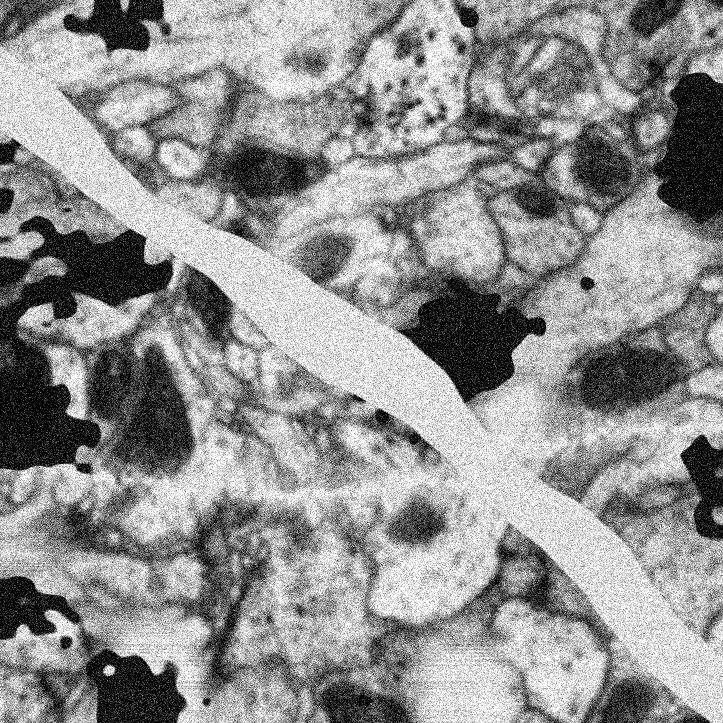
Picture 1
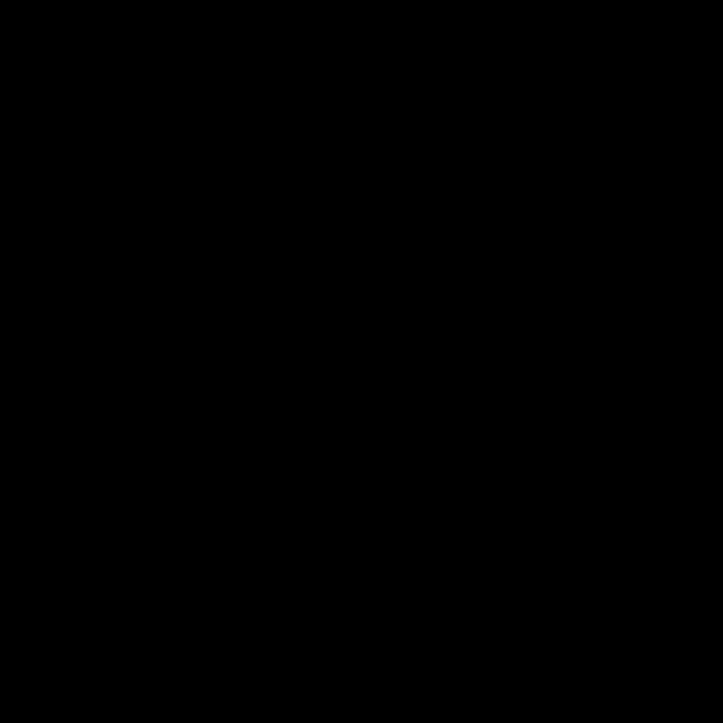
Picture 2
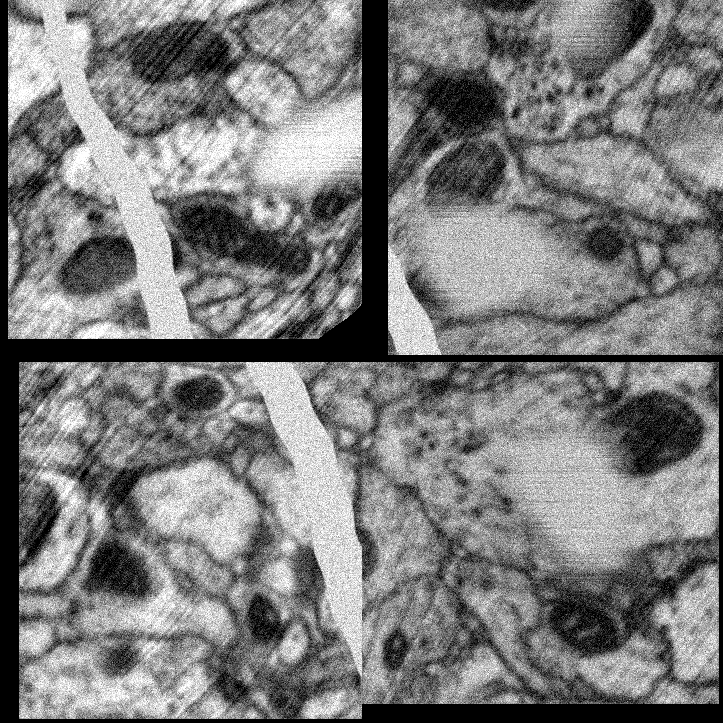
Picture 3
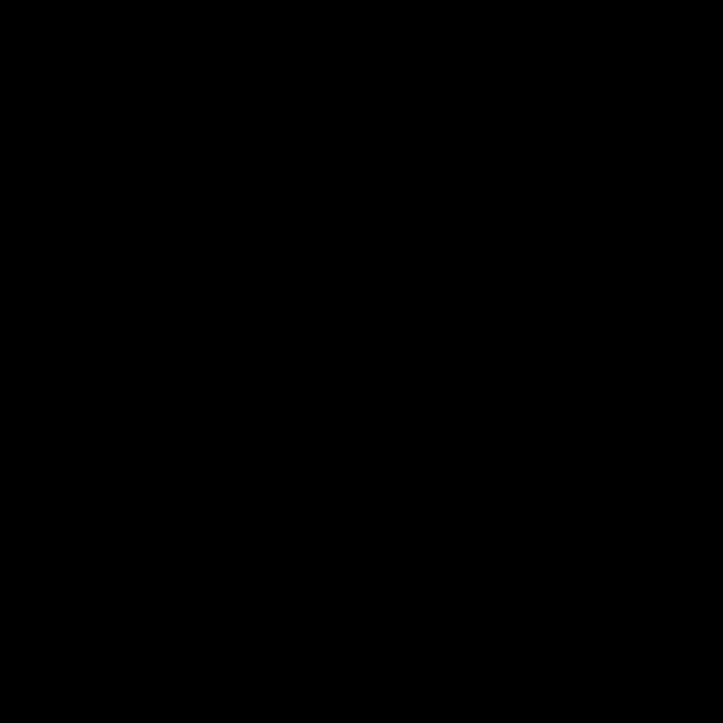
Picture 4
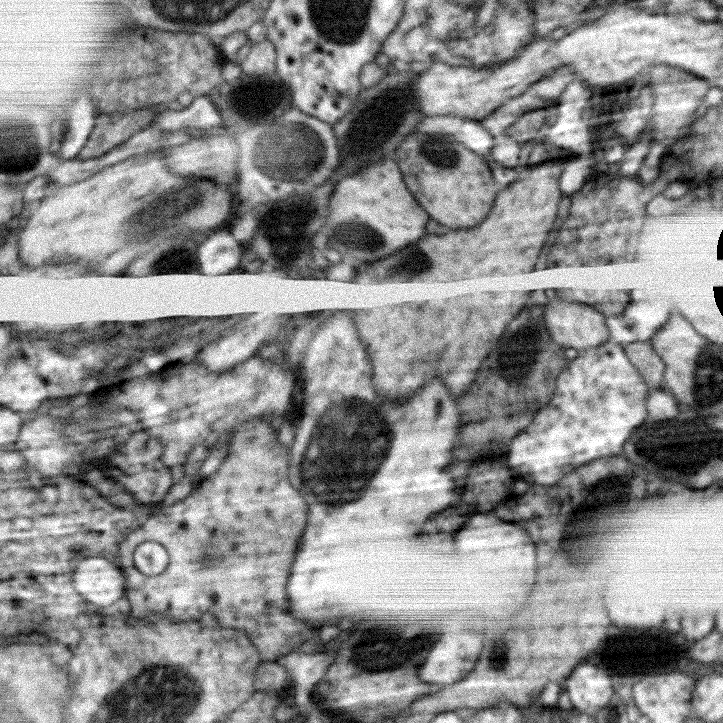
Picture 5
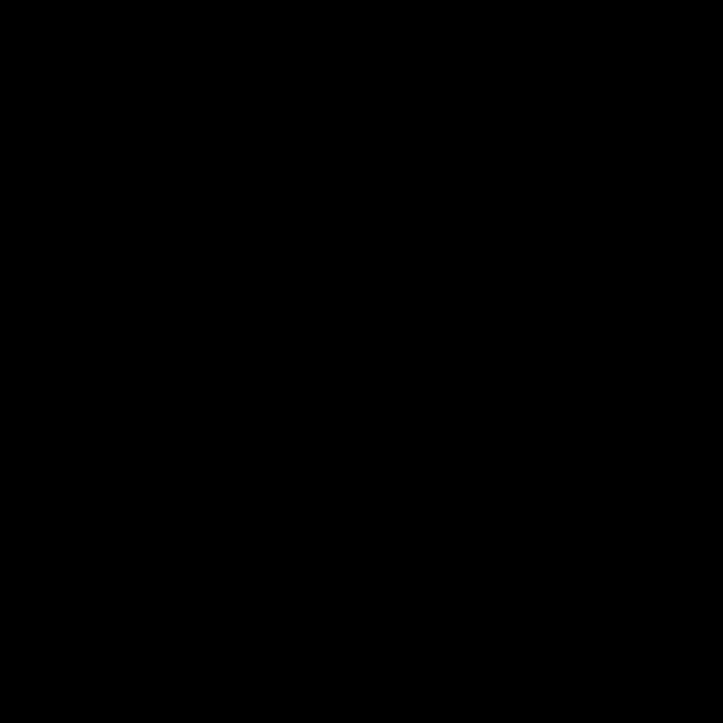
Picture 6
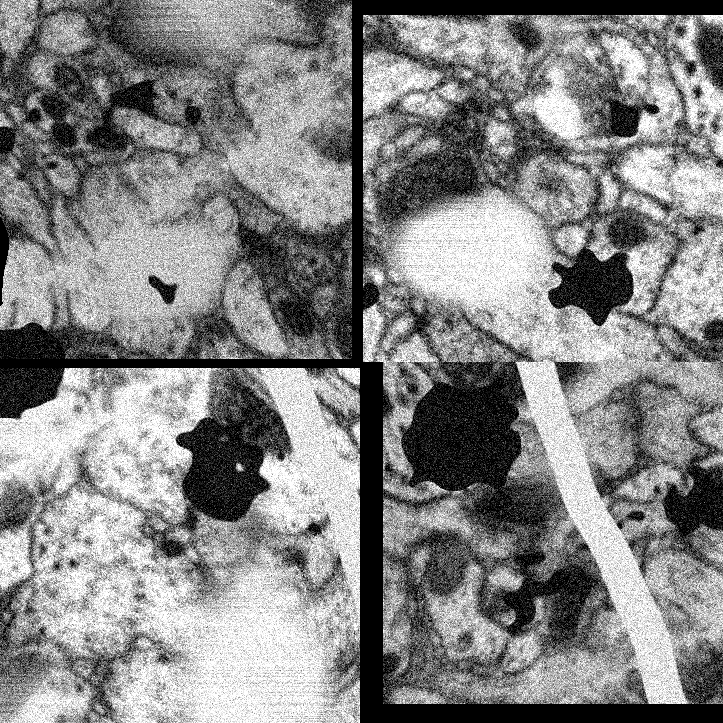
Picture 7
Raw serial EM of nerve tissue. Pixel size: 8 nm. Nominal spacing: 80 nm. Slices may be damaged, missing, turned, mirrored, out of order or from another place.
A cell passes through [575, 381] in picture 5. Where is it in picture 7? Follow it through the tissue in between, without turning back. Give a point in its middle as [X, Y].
[145, 132]

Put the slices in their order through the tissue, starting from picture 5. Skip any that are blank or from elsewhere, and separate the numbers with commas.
5, 3, 7, 1

